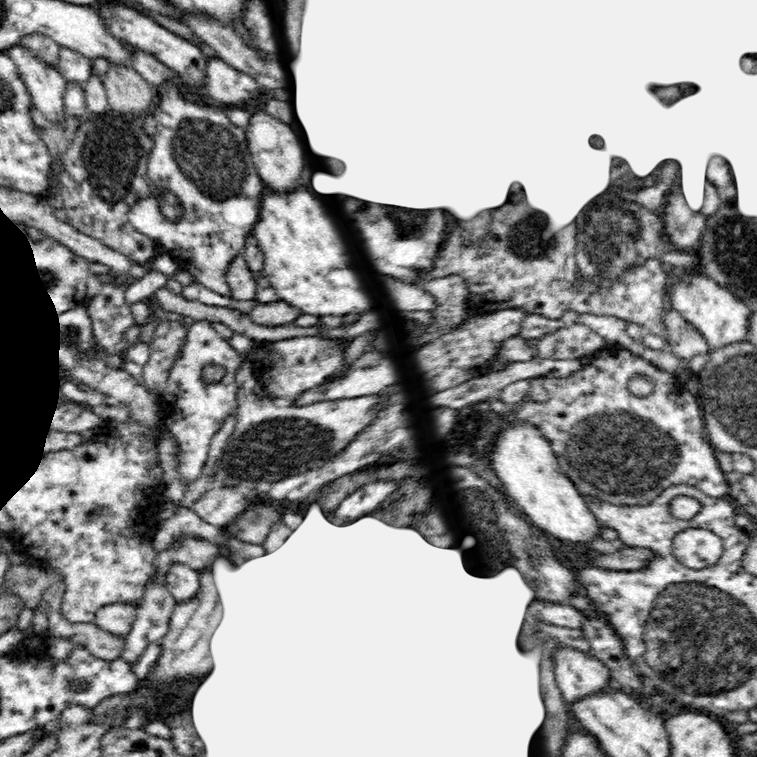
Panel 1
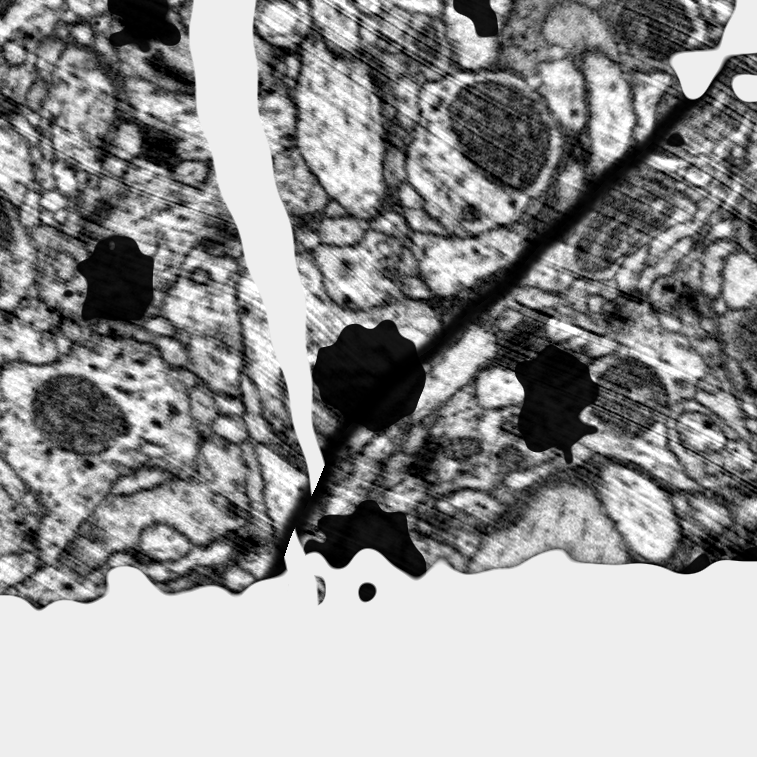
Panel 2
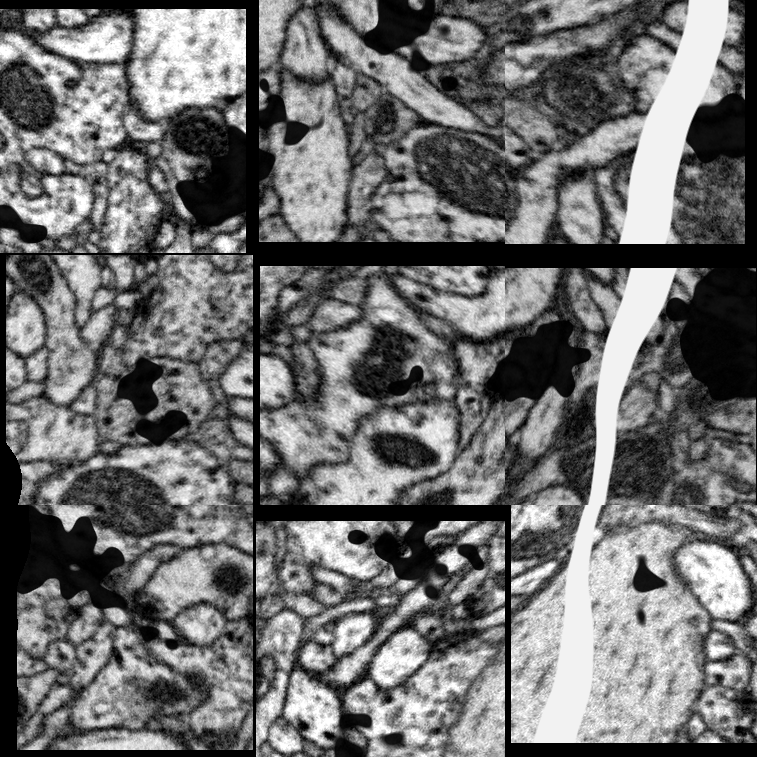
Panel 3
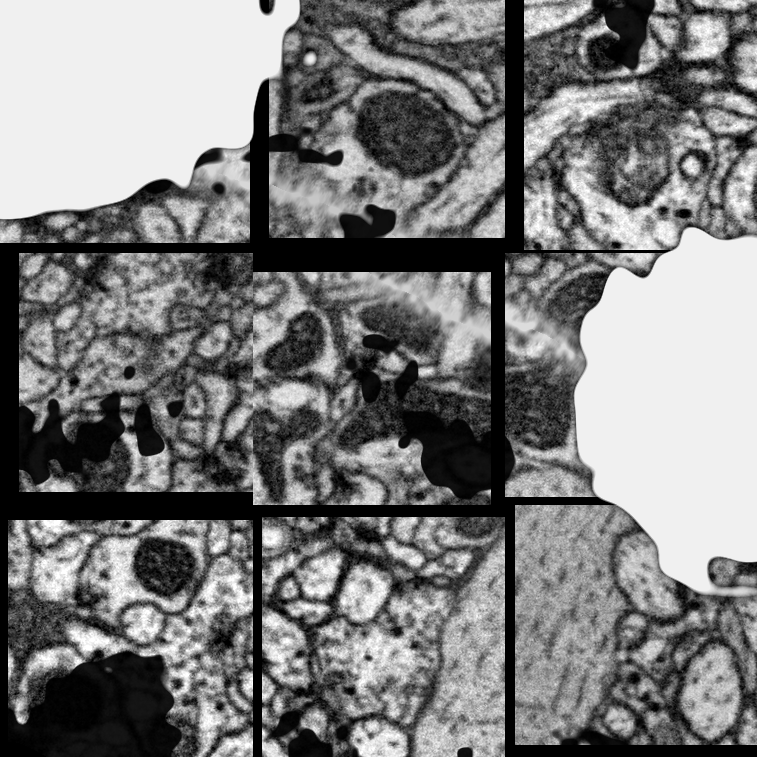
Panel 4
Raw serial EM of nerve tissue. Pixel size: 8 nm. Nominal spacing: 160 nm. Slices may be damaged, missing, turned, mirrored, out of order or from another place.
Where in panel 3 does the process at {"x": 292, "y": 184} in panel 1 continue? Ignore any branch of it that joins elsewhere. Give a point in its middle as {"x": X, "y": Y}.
{"x": 306, "y": 54}

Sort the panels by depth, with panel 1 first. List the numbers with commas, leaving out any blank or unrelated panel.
1, 2, 3, 4

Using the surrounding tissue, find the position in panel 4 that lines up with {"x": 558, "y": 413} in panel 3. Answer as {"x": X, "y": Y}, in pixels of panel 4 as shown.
{"x": 454, "y": 372}

